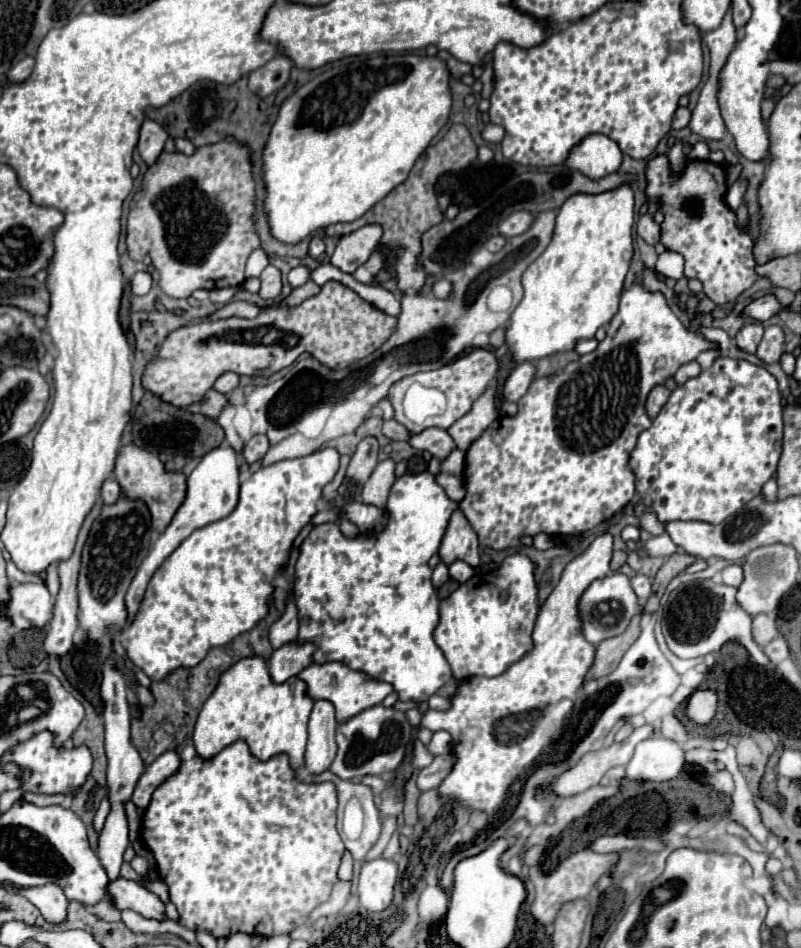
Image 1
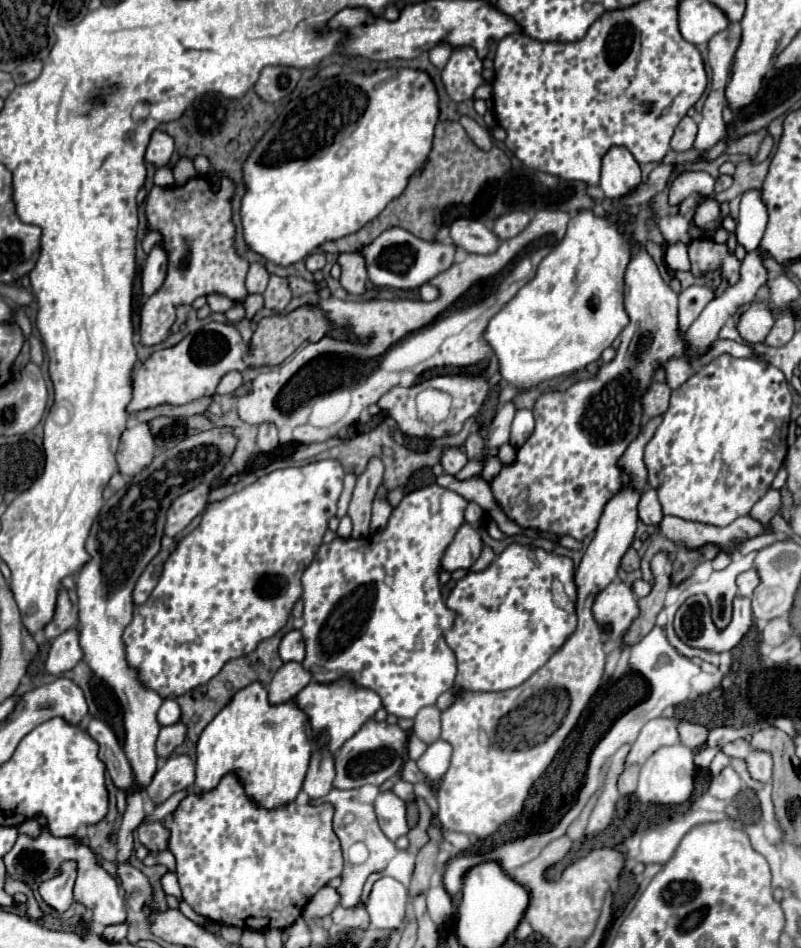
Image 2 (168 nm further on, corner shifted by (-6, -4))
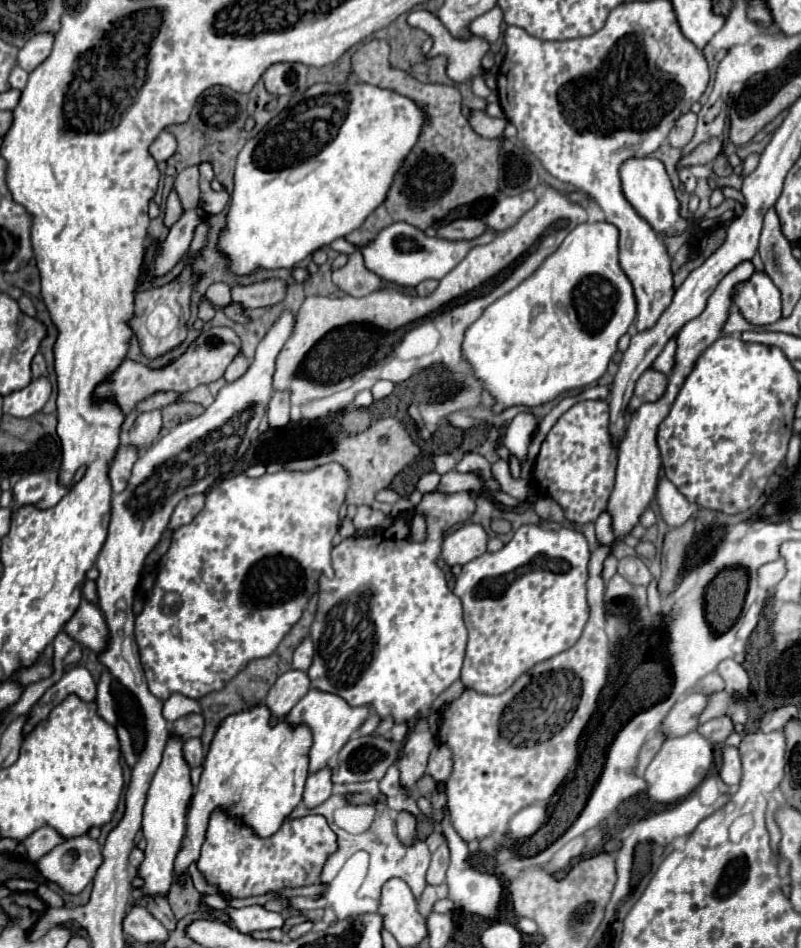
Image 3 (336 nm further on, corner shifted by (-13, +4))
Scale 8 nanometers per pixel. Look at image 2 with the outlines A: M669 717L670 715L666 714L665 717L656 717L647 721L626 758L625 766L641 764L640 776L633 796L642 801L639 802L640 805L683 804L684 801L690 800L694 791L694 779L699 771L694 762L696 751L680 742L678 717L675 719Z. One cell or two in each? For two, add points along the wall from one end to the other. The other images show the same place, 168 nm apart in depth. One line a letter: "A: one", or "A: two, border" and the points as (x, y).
A: two, border (679, 742), (660, 746), (641, 764)

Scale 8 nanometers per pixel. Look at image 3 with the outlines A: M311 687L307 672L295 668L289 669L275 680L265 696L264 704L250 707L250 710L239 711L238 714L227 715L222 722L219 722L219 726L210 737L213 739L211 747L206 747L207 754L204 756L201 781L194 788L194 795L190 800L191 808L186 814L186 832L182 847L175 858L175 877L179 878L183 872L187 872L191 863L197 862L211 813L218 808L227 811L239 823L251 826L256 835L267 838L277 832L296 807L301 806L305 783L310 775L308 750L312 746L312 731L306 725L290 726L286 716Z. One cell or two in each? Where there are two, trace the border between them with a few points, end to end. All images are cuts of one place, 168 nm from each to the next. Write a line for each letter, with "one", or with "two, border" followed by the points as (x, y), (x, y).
A: two, border (263, 704), (270, 712), (273, 723), (279, 718), (285, 718)

